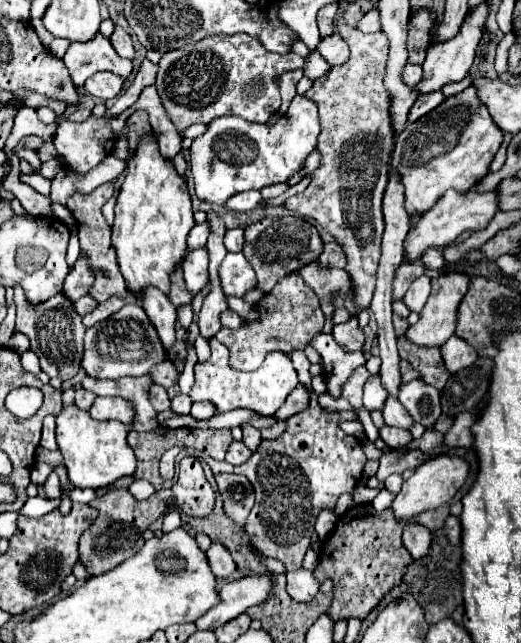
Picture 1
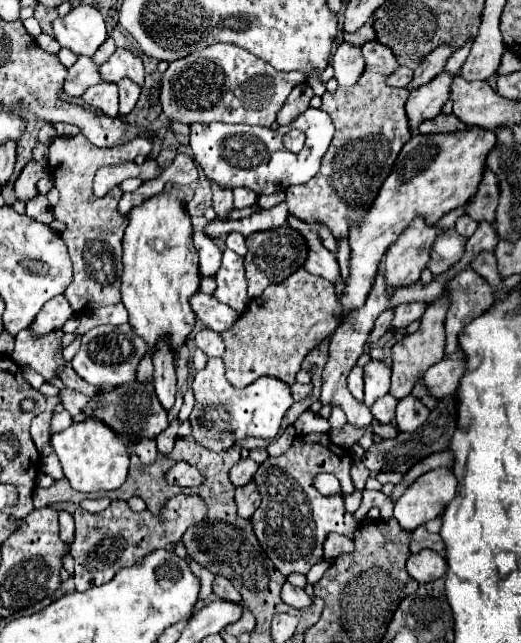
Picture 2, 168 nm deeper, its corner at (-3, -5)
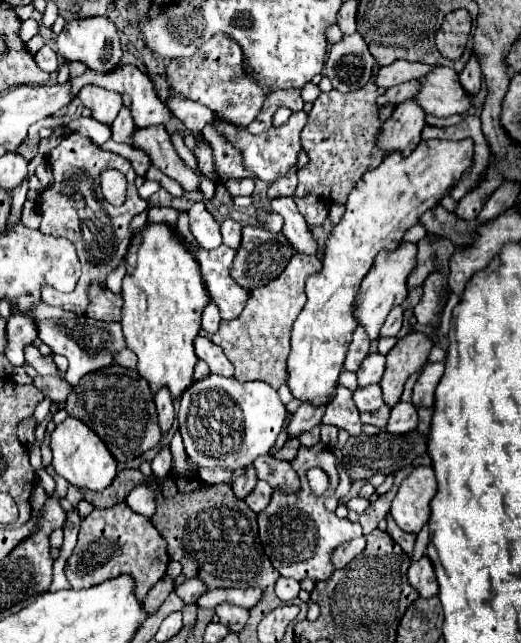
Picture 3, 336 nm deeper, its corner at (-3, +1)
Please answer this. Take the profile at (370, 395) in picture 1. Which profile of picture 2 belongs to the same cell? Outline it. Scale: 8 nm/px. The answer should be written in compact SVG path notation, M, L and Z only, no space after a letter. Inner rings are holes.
M371 359L365 365L365 405L371 407L377 399L389 393L391 383L391 369L377 359Z

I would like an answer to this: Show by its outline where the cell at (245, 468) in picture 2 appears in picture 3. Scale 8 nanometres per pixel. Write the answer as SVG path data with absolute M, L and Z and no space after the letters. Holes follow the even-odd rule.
M249 465L245 467L245 475L233 483L233 493L237 493L239 499L245 499L255 489L255 485L257 485L257 475L255 475L253 465Z

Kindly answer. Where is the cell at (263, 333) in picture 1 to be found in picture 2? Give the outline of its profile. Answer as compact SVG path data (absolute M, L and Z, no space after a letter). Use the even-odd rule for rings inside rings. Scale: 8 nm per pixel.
M299 269L285 281L267 287L257 299L251 299L237 323L223 333L225 377L235 387L245 387L259 375L273 375L293 385L307 351L315 349L339 323L341 303L335 287Z

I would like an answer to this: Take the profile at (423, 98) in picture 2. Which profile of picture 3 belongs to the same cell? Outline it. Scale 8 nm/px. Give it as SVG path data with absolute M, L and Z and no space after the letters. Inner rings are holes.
M411 99L405 101L405 105L397 105L393 115L381 125L375 145L385 155L391 155L385 157L375 171L365 173L365 177L357 181L345 203L345 215L325 241L323 269L311 275L305 283L307 303L293 323L291 353L287 361L287 387L301 403L321 407L331 403L335 397L343 359L357 327L357 321L353 321L351 315L353 297L357 295L357 285L361 285L363 277L373 267L377 253L395 251L405 231L417 225L419 217L427 209L435 207L449 189L453 189L453 185L461 179L461 173L469 169L473 161L471 139L421 141L423 127L425 115ZM393 151L399 151L405 157L397 157Z

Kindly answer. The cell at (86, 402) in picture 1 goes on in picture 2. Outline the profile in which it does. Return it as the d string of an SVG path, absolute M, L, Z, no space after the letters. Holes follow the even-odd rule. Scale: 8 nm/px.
M61 389L61 403L71 415L77 415L89 403L89 397L83 393L77 393L73 389Z

